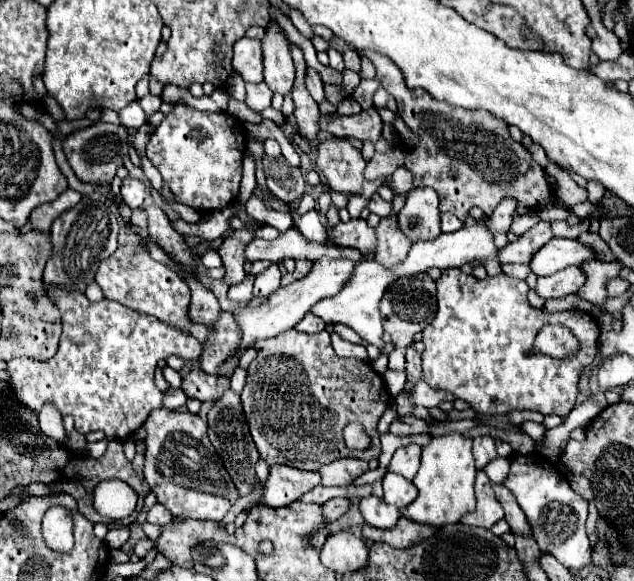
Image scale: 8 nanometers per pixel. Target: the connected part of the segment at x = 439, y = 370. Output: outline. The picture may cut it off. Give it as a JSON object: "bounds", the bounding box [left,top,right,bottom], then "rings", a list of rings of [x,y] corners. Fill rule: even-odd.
{"bounds":[421,269,599,417],"rings":[[[447,269],[441,271],[443,275],[435,281],[437,283],[437,315],[431,325],[423,329],[423,343],[425,351],[421,353],[423,359],[423,379],[435,391],[447,391],[457,399],[463,399],[469,407],[479,413],[509,413],[507,409],[529,409],[539,411],[543,415],[559,415],[567,417],[575,407],[577,399],[577,383],[581,369],[591,365],[597,357],[597,341],[599,341],[599,327],[597,321],[579,309],[561,311],[561,313],[543,313],[533,309],[527,303],[527,283],[505,273],[487,275],[483,281],[475,279],[473,275],[465,275],[461,269]],[[543,325],[563,325],[567,327],[581,343],[575,357],[555,359],[547,355],[537,355],[533,351],[533,341]]]}

